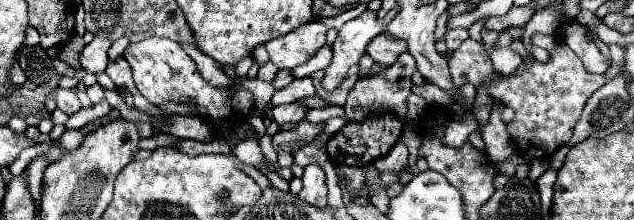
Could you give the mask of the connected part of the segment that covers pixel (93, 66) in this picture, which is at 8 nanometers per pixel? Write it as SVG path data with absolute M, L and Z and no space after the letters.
M94 37L94 41L90 45L86 45L80 53L80 67L86 73L100 73L106 69L108 65L108 51L110 47L110 39L102 39L102 37Z

